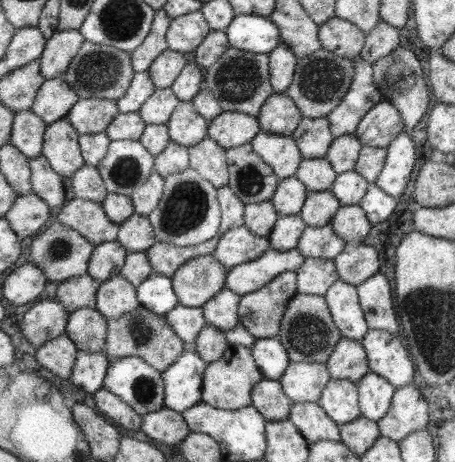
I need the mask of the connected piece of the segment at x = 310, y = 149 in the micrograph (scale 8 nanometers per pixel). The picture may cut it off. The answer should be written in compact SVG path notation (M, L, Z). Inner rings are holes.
M325 117L305 118L298 122L290 137L302 159L317 159L324 157L334 139L328 129Z

